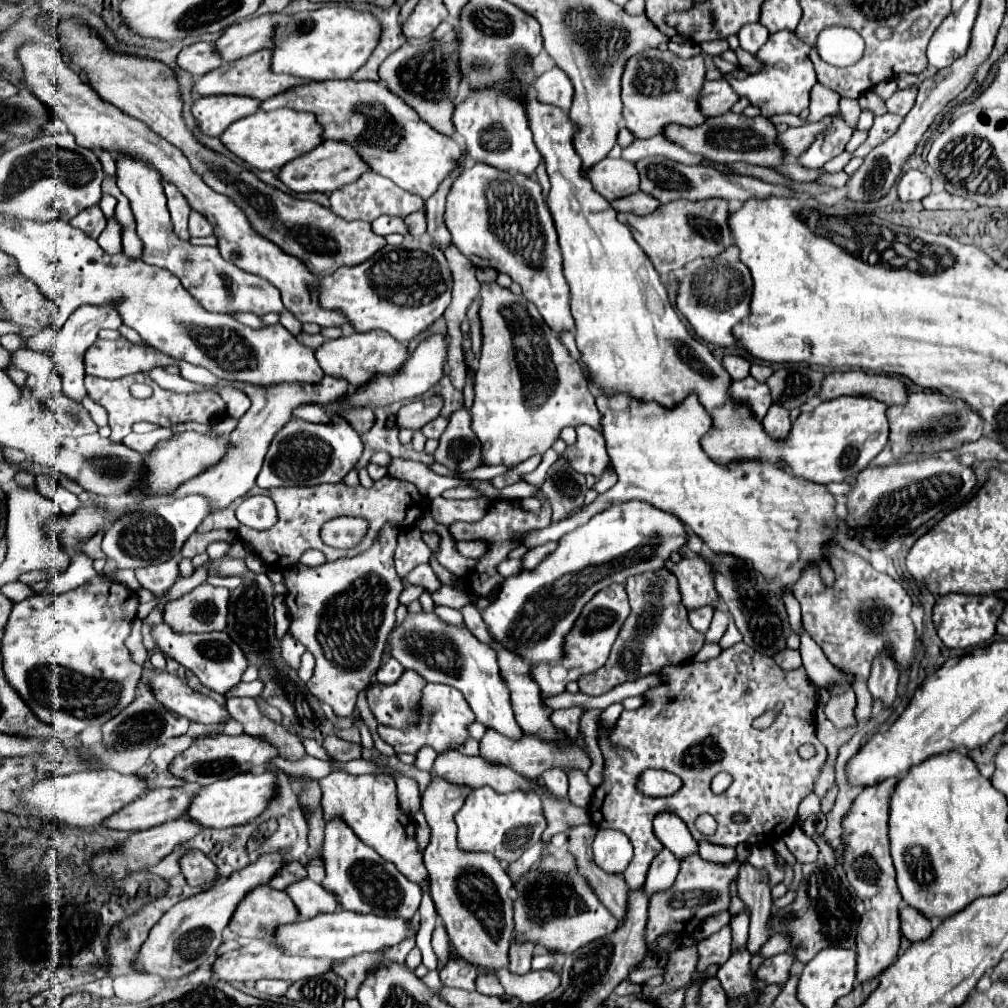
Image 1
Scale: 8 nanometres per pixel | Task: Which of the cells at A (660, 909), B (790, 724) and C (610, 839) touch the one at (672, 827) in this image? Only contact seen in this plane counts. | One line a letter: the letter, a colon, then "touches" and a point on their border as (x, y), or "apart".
A: touches (688, 855)
B: touches (675, 815)
C: apart

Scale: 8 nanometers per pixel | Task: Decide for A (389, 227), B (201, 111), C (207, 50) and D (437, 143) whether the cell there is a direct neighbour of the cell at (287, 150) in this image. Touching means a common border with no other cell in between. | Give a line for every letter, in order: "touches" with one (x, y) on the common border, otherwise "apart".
A: apart
B: touches (239, 119)
C: apart
D: touches (299, 110)

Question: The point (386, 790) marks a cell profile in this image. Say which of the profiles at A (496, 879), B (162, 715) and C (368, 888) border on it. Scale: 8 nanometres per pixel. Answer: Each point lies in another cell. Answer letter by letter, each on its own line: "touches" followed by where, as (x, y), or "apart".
A: touches (426, 869)
B: apart
C: touches (376, 851)

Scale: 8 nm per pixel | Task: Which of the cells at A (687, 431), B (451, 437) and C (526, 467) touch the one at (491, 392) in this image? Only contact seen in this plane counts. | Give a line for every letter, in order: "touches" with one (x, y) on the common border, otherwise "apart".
A: touches (600, 414)
B: touches (477, 437)
C: touches (528, 458)

